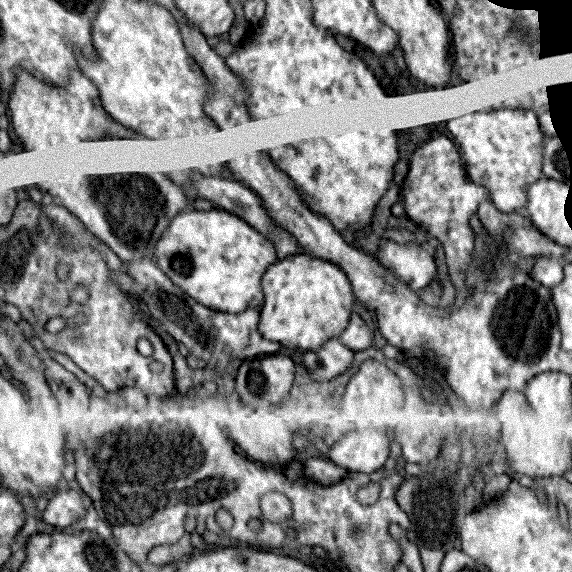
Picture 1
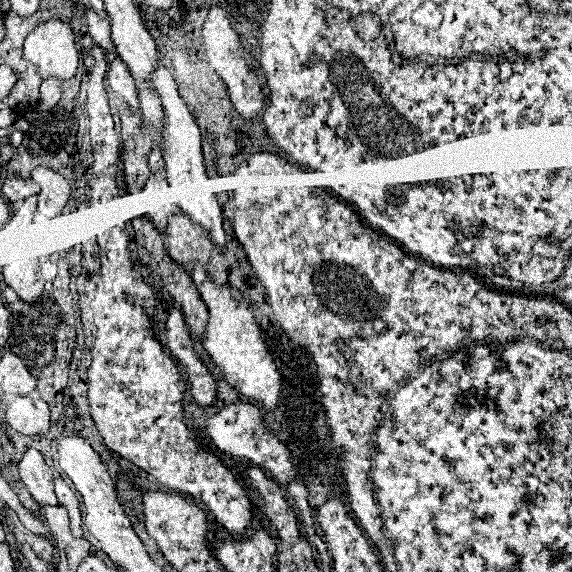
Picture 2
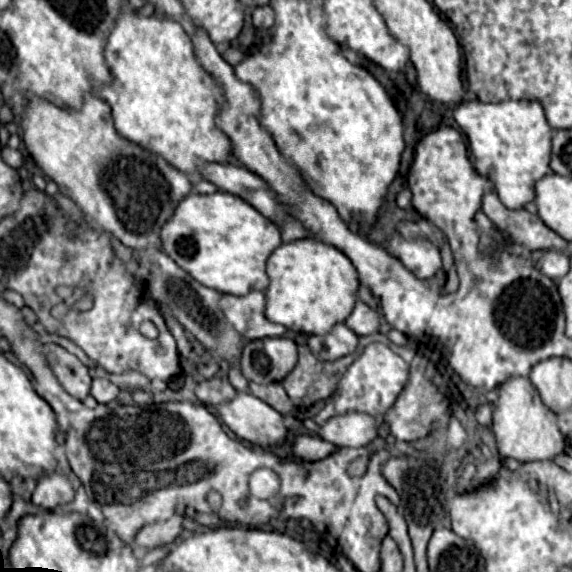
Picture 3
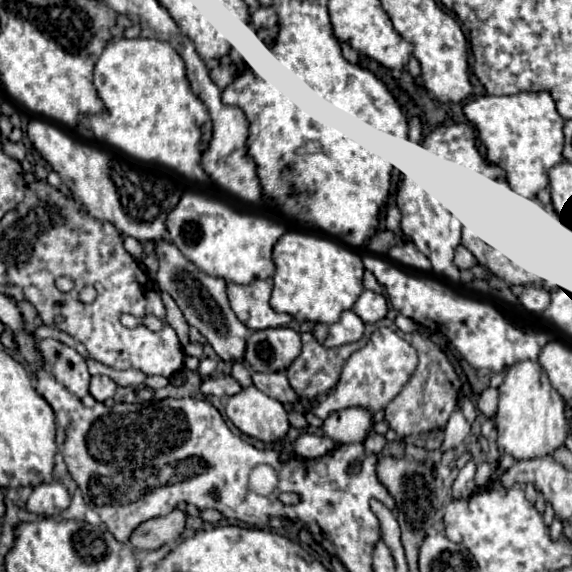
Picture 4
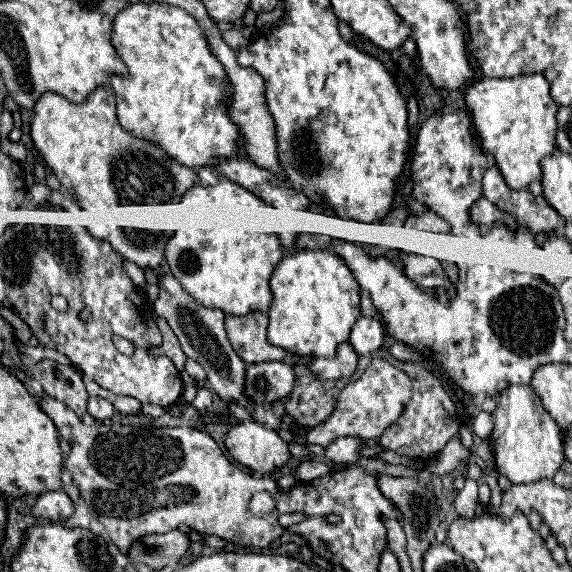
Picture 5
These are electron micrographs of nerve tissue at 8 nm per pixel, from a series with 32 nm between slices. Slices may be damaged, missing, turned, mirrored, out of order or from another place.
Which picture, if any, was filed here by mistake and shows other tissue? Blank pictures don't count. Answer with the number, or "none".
2

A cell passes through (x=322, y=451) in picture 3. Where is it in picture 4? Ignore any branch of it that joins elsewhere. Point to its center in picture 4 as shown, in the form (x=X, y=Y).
(x=309, y=447)

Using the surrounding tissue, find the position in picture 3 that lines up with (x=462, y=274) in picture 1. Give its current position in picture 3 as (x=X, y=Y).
(x=467, y=265)

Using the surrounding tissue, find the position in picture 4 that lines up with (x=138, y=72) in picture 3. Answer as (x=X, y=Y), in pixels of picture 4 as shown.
(x=124, y=97)

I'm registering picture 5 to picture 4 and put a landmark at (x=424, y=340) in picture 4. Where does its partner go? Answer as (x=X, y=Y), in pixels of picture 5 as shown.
(x=417, y=367)

